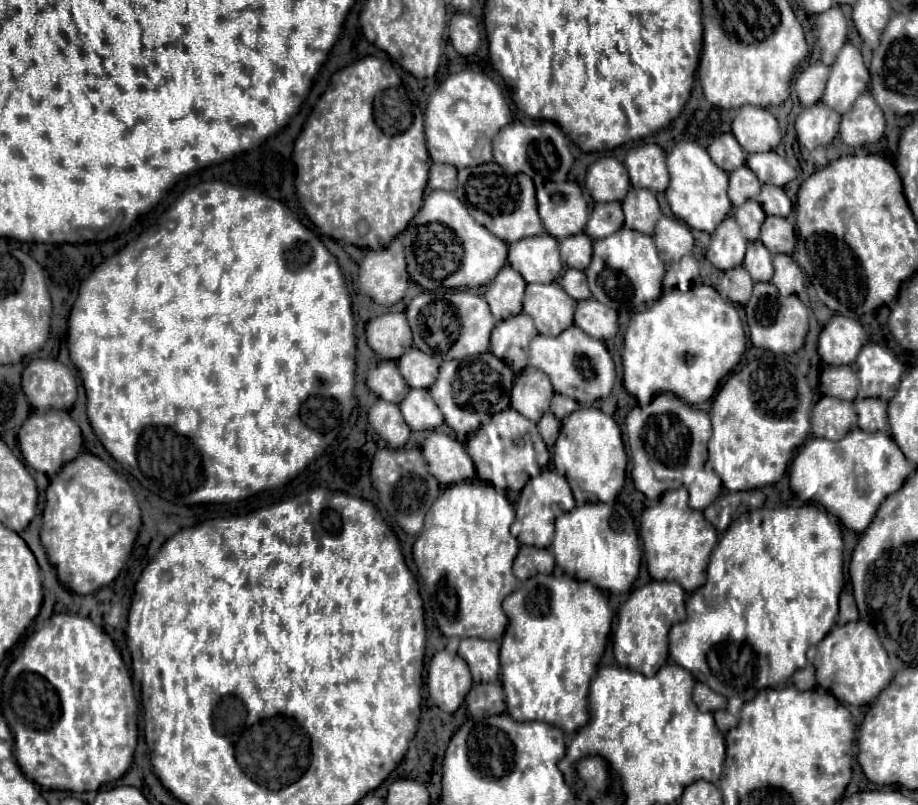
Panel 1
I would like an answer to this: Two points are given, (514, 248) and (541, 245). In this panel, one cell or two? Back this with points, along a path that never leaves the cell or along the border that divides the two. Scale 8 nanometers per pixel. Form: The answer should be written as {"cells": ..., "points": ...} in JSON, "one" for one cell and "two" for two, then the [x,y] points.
{"cells":"one","points":[[529,256]]}

